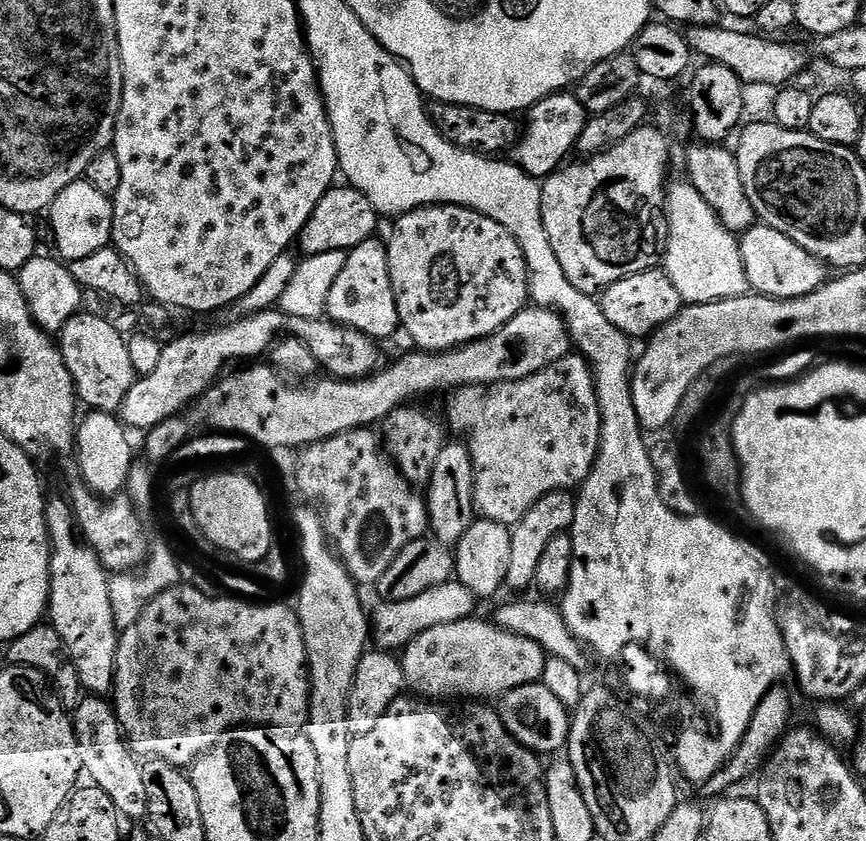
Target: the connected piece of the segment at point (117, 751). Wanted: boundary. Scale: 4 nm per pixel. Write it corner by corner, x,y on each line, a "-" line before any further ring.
85,695
73,711
75,736
78,738
78,752
81,769
92,778
91,783
110,795
117,813
123,819
142,822
148,817
146,786
142,781
142,766
131,752
117,722
115,707
105,698

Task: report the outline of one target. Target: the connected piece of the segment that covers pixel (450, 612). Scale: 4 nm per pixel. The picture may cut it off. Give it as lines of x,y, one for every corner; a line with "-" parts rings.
455,578
442,582
442,586
434,586
431,590
418,594
418,598
406,598
406,602
377,603
376,613
373,611
370,616
370,624
374,629
375,647
380,650
403,650
407,648
411,640
418,638
426,630
434,630
434,626
446,626
450,622
462,622
469,619
475,613
472,611
475,610
476,604
478,604
478,598
474,593
466,590
466,586
462,586

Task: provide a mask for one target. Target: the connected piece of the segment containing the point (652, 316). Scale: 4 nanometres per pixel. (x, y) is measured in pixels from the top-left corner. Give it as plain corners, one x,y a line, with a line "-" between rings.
660,266
650,267
645,272
630,274
614,282
604,289
599,301
606,319
613,326
618,326
618,330
622,330
622,334
626,334
629,338
651,337
653,332
657,332
663,324
670,323
682,310
678,286
674,286
668,273

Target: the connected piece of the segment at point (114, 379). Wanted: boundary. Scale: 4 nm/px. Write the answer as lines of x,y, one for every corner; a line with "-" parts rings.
81,310
71,316
59,332
58,347
76,387
77,401
93,412
119,413
130,386
134,386
138,379
130,366
130,350
125,333
120,333
106,317

